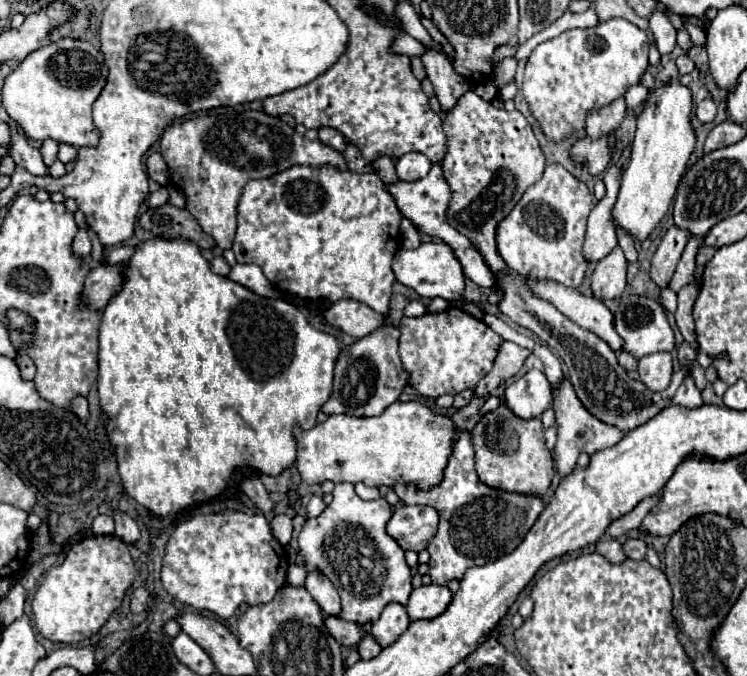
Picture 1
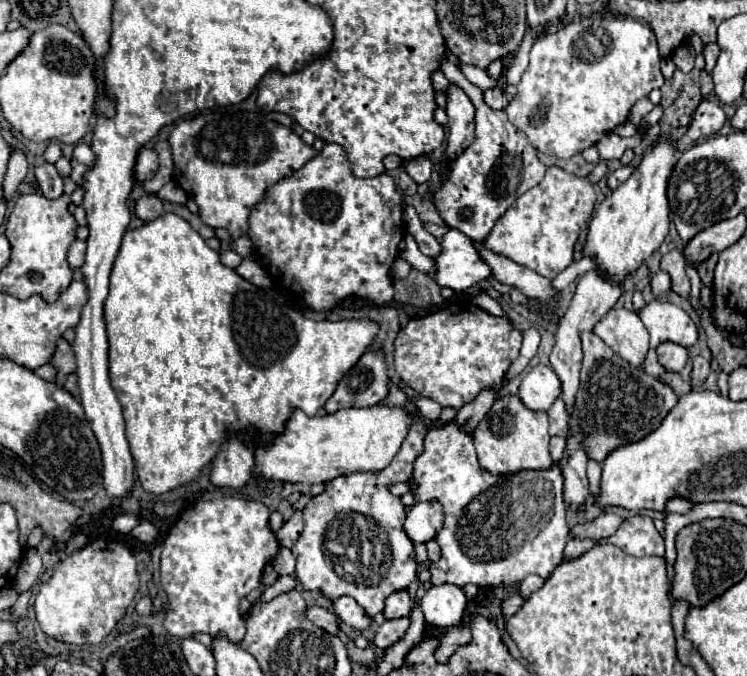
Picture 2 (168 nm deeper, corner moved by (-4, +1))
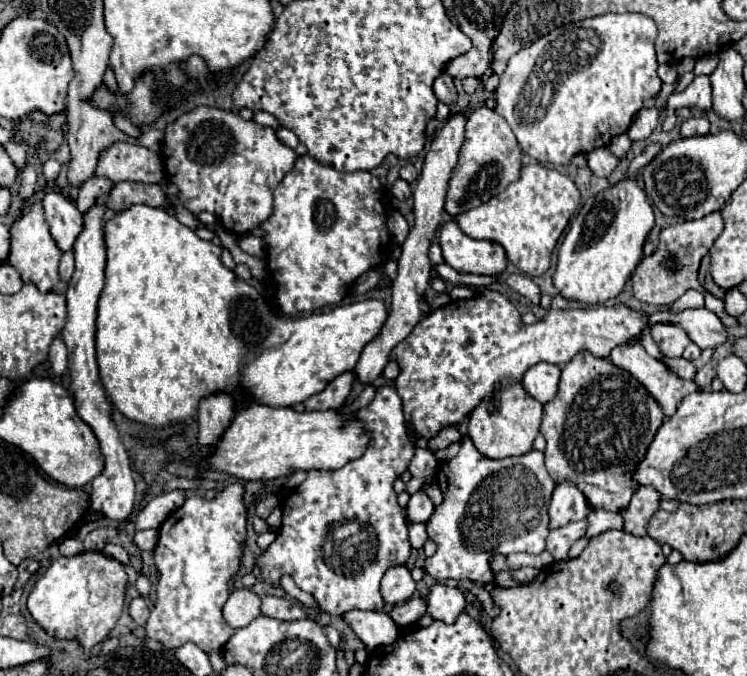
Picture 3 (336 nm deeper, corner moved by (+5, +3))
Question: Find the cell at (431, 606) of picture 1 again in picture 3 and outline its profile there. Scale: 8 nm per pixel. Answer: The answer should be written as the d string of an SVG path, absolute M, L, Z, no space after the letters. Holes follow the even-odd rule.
M432 585L426 599L426 613L432 619L440 619L444 623L454 623L456 617L464 611L464 593L458 587L448 587L448 585Z

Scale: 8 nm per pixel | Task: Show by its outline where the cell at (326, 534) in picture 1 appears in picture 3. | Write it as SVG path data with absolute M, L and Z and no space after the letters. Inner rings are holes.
M380 387L374 401L362 407L356 417L360 417L372 431L372 441L366 453L336 471L310 471L306 481L282 501L282 527L278 537L258 559L264 581L276 585L280 575L288 573L296 585L310 593L320 609L330 615L342 615L350 609L382 611L384 601L380 595L380 579L390 567L404 565L412 551L408 543L408 523L392 489L394 479L406 471L414 455L414 447L406 435L402 401L392 387Z

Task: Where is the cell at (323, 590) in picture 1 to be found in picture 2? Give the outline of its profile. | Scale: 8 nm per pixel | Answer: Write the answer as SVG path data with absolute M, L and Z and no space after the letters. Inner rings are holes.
M341 597L341 599L333 601L333 611L341 617L343 623L351 625L353 629L363 631L363 629L367 629L367 627L373 625L373 619L363 611L363 607L361 607L359 603L357 603L355 599L351 599L351 597Z

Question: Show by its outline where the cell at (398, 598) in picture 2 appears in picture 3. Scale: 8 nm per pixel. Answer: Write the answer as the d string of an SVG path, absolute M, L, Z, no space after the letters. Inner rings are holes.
M402 565L402 567L392 567L386 571L386 575L382 577L382 599L384 603L390 605L398 605L404 603L412 597L412 593L416 591L416 583L410 577L410 571Z

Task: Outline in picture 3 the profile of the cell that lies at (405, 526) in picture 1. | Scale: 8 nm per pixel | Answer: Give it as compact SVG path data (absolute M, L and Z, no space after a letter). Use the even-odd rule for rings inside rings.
M418 491L408 501L406 517L410 523L428 523L432 511L434 511L434 503L430 501L430 497L424 491Z

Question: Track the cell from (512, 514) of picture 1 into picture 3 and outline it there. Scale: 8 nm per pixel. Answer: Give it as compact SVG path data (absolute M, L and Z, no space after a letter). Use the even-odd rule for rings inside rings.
M464 437L464 445L460 447L458 455L438 469L438 487L442 489L444 501L434 509L434 515L426 523L428 537L438 545L438 551L426 559L424 571L434 577L436 581L444 579L470 579L482 585L496 585L496 575L490 567L490 561L498 553L530 553L540 555L546 549L548 529L548 505L556 483L546 471L544 453L532 449L520 457L506 457L506 459L486 459L482 457L474 443Z

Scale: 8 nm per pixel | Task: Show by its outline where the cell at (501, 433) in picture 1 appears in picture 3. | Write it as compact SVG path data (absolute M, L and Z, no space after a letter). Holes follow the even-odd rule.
M516 383L480 401L480 405L470 413L468 437L472 439L476 449L488 459L518 457L534 449L534 439L538 435L540 419L542 419L542 403L528 397L522 385Z

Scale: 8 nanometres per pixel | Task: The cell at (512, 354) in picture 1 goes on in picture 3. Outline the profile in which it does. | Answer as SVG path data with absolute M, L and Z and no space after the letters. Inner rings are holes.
M448 425L448 427L444 427L436 437L432 437L432 439L428 441L428 449L430 449L430 451L438 451L438 449L448 447L450 443L460 441L460 439L462 439L462 433L458 431L458 427L456 427L456 425Z

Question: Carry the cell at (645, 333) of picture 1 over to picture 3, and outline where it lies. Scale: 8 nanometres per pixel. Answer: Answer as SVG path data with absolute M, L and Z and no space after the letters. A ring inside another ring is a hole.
M662 307L654 313L648 315L648 323L656 325L660 321L676 321L676 325L680 325L690 341L694 341L700 349L706 347L718 347L726 341L726 327L722 325L722 321L708 309L686 309L680 313L668 313L668 307Z

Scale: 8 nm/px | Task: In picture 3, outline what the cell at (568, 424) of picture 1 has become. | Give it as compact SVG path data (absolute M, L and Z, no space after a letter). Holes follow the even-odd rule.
M562 481L556 485L552 503L548 507L550 529L562 527L570 521L580 521L590 513L590 505L580 489L572 485L572 481Z

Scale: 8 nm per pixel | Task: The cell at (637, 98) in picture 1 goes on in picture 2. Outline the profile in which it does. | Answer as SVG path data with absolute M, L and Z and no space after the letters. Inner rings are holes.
M641 99L641 101L633 107L633 111L631 111L631 115L629 115L629 121L631 121L633 125L639 125L641 119L643 119L647 113L653 111L653 107L655 107L655 105L653 105L649 99Z

